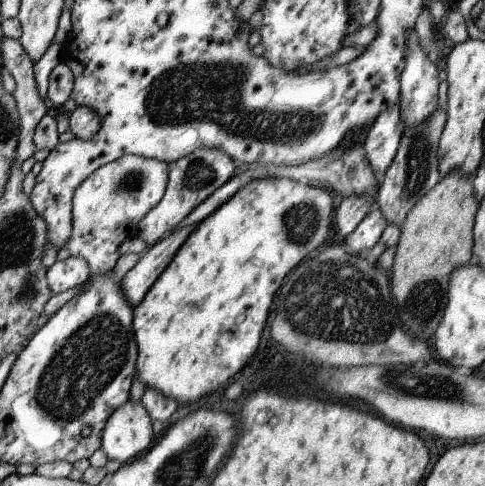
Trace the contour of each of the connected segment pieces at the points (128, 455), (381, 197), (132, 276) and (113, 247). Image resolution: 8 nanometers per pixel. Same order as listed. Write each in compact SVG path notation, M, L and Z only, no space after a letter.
M130 400L110 418L106 434L102 434L101 449L109 460L117 460L122 465L138 458L138 452L148 450L152 442L152 416L141 401Z
M439 108L434 114L430 114L430 118L426 118L426 122L420 122L418 126L412 126L410 130L403 132L394 162L386 170L377 189L376 206L388 225L400 227L418 200L438 184L438 146L446 121L446 112Z
M196 225L184 226L182 230L176 230L161 239L147 253L141 254L137 264L120 280L122 292L129 299L130 306L136 308L145 300L158 277L172 264L181 246L189 240L194 228Z
M133 154L121 156L109 162L108 165L101 166L96 173L90 174L88 180L82 182L73 197L73 236L66 245L71 256L85 258L94 275L112 271L121 256L118 252L120 244L126 238L135 236L138 222L162 200L168 184L168 164L166 162Z

